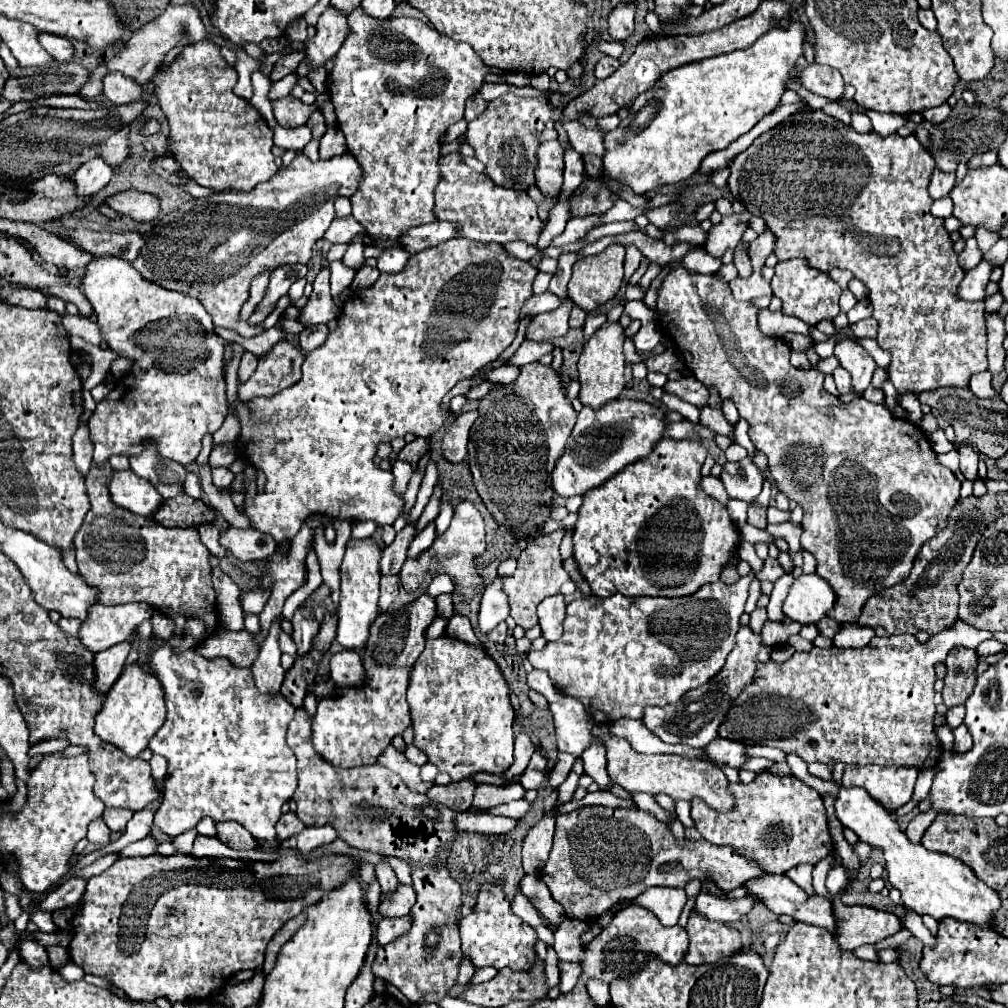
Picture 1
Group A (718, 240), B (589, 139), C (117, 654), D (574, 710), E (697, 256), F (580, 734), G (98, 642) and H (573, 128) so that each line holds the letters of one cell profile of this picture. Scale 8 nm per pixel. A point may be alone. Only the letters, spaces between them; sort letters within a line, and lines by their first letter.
A
B H
C
D F
E
G

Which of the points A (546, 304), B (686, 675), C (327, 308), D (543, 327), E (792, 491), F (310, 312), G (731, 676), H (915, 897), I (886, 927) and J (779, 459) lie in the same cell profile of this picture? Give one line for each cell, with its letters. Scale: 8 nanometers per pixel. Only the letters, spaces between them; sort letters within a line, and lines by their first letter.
A
B
C F
D
E J
G
H
I

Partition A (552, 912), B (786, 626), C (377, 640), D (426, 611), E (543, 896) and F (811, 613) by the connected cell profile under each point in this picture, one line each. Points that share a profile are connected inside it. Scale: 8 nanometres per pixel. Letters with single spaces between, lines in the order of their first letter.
A E
B
C D
F

